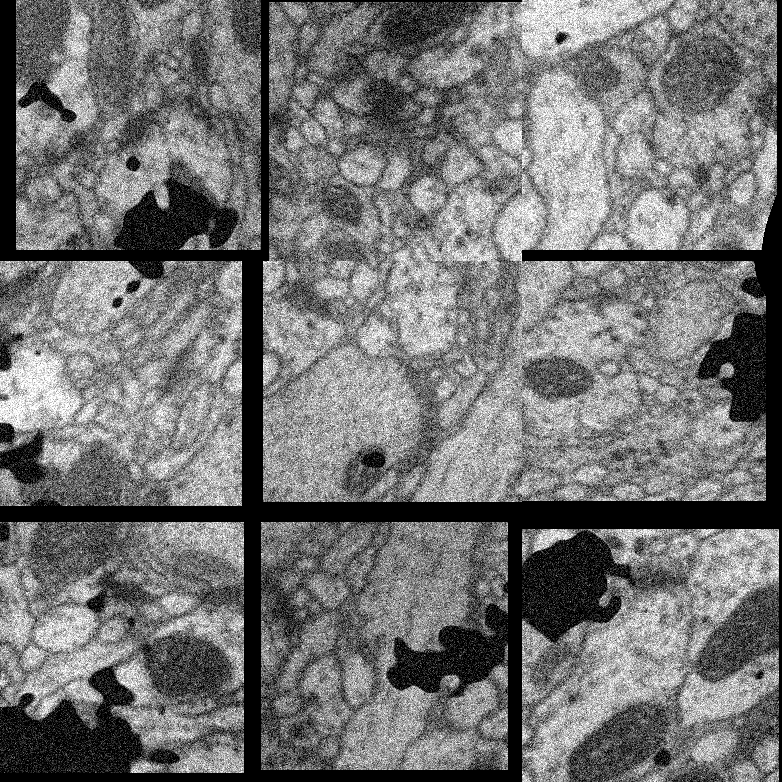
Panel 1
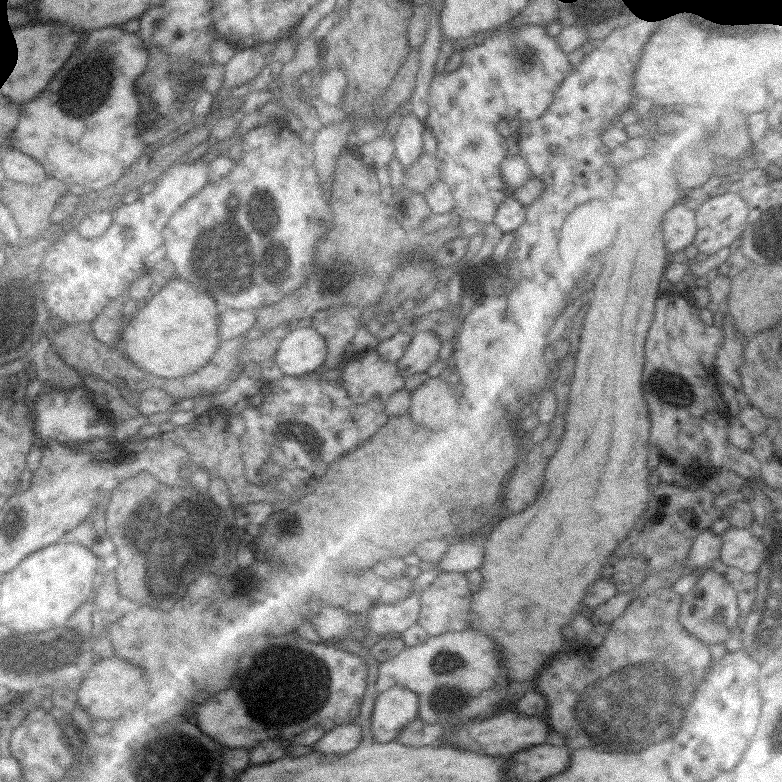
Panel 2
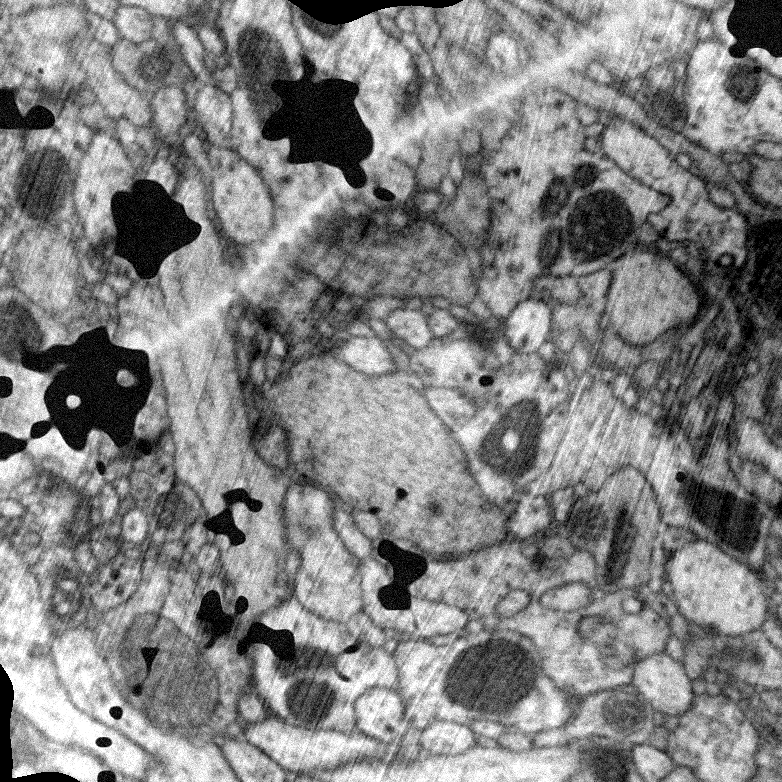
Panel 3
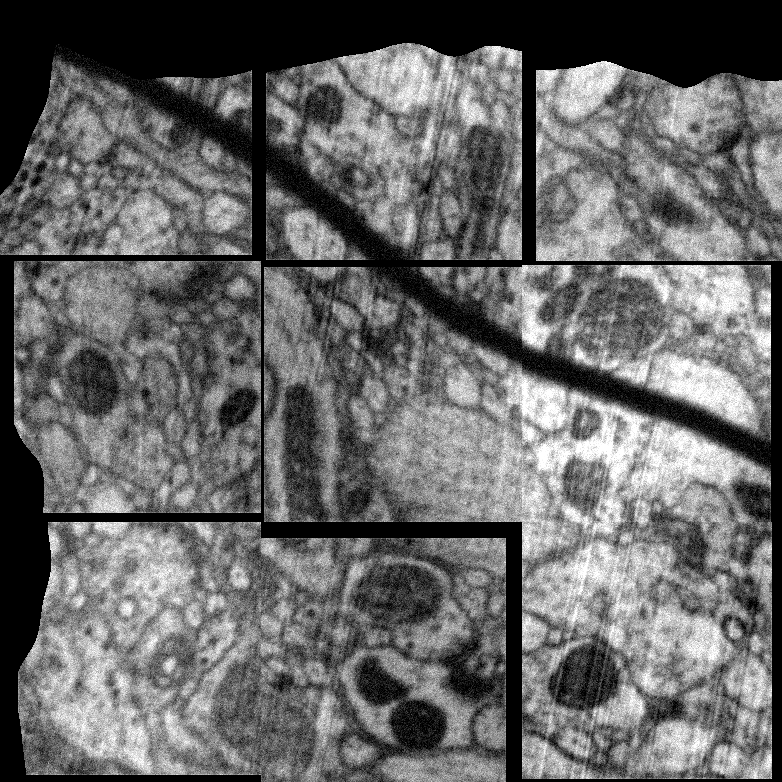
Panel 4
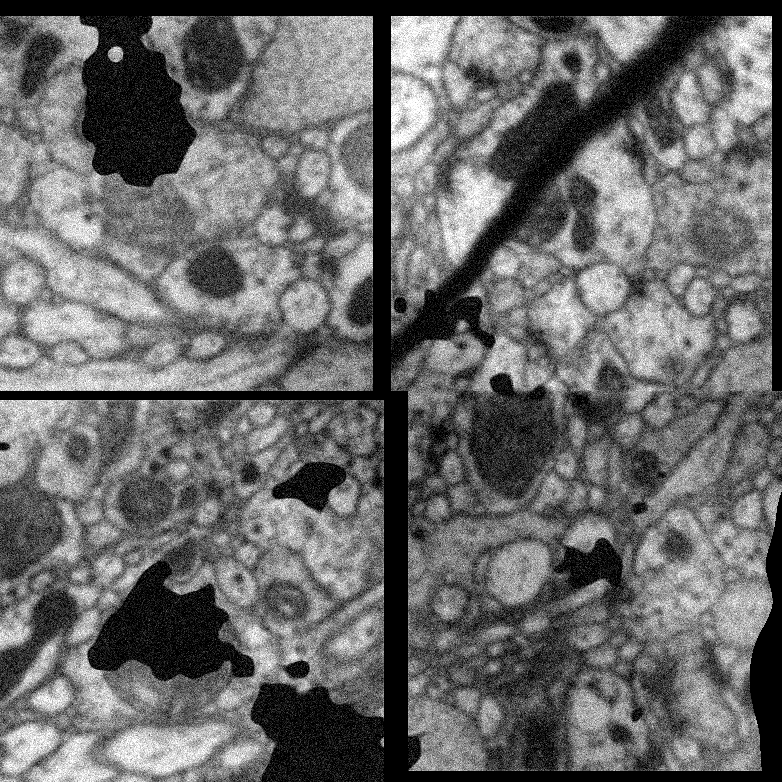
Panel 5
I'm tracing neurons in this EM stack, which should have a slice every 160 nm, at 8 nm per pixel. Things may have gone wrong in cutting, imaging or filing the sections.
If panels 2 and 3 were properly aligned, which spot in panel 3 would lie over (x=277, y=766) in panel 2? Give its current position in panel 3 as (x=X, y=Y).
(x=501, y=751)

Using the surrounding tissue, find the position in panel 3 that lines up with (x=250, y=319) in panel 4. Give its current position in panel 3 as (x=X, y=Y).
(x=162, y=296)

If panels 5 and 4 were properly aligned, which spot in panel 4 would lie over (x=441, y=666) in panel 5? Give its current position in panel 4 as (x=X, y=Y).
(x=395, y=354)

